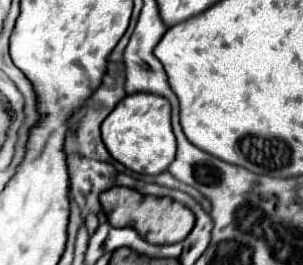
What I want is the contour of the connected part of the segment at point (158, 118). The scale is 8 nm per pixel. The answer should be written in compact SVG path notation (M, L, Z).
M133 94L123 98L123 102L119 102L119 106L115 106L101 124L101 140L113 160L121 162L127 170L145 176L157 176L165 172L175 158L169 102L155 94Z

